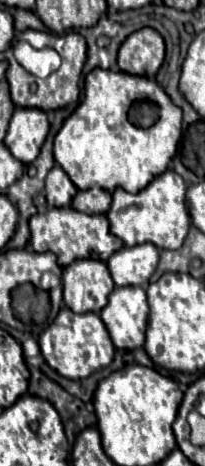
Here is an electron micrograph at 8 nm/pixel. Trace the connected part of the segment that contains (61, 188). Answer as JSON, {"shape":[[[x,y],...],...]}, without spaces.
{"shape":[[[55,165],[45,179],[47,205],[49,207],[69,207],[75,193],[77,193],[77,187],[71,183],[67,173],[59,165]]]}

